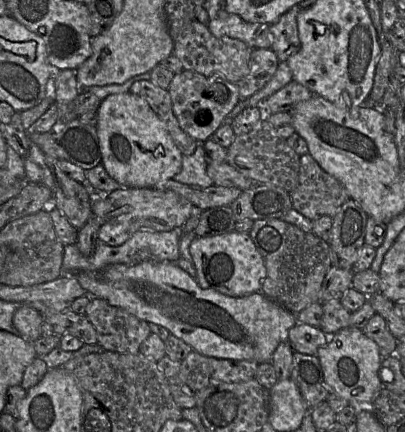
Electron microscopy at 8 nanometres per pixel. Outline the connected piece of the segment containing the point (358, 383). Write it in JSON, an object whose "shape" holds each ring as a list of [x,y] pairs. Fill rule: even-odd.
{"shape":[[[345,327],[333,335],[329,341],[317,352],[324,380],[331,392],[347,400],[356,413],[371,411],[372,403],[379,392],[384,388],[381,380],[382,357],[378,345],[355,327]]]}

